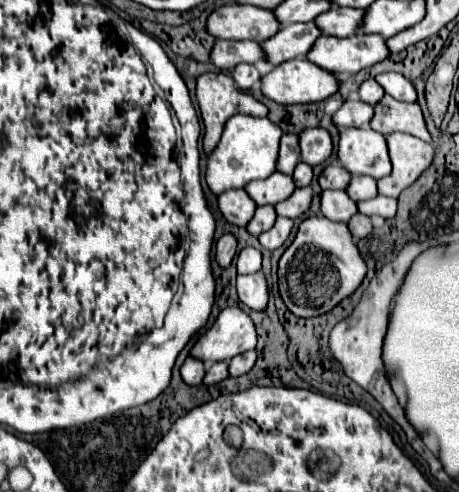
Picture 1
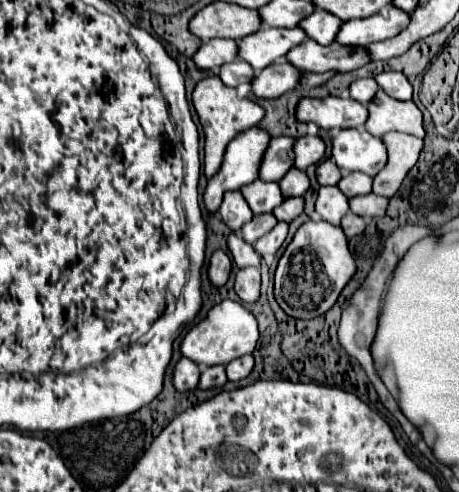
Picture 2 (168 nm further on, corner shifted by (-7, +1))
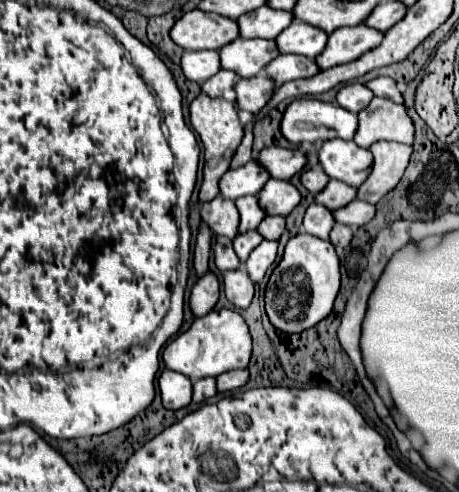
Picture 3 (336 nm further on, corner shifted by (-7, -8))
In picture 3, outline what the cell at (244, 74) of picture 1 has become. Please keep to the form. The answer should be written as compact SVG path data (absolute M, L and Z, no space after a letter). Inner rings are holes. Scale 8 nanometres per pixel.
M220 70L216 76L212 76L210 80L206 80L202 84L202 92L208 94L210 98L222 96L226 90L234 90L236 84L236 72L228 72L228 70Z

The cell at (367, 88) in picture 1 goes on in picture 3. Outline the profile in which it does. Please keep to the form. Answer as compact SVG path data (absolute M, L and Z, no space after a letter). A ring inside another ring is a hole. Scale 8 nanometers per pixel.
M364 84L344 86L344 88L338 92L338 96L336 96L336 100L338 100L338 104L340 104L342 108L346 108L346 110L350 110L350 112L356 112L356 114L358 114L362 108L366 108L372 98L374 98L372 90L366 88Z

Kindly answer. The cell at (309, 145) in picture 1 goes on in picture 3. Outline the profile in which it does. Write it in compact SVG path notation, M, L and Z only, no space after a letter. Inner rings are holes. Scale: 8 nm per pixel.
M270 146L260 152L258 162L270 172L272 178L290 180L292 176L296 176L304 170L304 166L308 164L308 158L300 148Z

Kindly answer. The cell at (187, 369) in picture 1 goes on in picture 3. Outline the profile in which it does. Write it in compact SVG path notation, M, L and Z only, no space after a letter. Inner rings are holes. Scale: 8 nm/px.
M164 370L158 378L158 388L162 394L162 404L168 410L178 410L192 402L192 382L180 372Z

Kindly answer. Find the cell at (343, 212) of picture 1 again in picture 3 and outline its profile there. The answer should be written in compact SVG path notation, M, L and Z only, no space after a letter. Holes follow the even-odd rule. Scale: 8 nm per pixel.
M310 204L308 210L306 210L302 228L304 228L308 234L316 236L316 238L328 240L330 230L332 230L334 224L336 224L336 220L334 220L334 216L332 216L332 212L330 212L328 208L324 208L324 206L320 206L320 204Z

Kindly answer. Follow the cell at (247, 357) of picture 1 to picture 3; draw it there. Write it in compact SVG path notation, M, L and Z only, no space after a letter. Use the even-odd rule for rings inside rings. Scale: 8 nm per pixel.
M230 370L230 372L224 372L220 374L218 378L218 390L220 392L228 392L228 390L236 390L236 388L242 388L246 382L248 382L248 370Z

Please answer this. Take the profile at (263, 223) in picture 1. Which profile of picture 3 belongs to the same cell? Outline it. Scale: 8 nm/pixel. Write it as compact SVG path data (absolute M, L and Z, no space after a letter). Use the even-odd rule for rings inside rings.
M248 230L248 232L238 234L238 236L234 238L234 250L236 250L236 254L240 256L240 260L246 262L248 254L250 254L262 240L264 240L264 238L260 236L258 230Z

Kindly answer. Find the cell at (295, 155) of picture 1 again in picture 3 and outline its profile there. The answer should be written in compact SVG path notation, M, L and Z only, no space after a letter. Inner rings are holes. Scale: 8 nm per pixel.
M252 158L248 164L228 170L220 180L220 194L228 200L236 200L246 194L258 194L264 184L270 180L270 174Z

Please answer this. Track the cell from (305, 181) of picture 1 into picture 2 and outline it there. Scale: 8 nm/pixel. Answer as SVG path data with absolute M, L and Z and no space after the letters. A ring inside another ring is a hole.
M292 167L292 169L278 181L278 185L280 185L282 195L288 199L288 197L300 197L300 195L304 195L304 193L308 191L308 187L310 187L310 181L308 181L308 177L306 177L304 171Z

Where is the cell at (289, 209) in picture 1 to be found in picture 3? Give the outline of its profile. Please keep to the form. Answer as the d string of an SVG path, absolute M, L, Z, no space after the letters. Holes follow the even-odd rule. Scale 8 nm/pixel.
M266 216L258 226L258 232L266 240L278 240L284 230L286 230L286 218L284 216Z

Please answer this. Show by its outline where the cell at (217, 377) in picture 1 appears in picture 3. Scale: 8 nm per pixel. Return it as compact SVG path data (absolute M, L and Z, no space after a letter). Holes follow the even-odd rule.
M202 378L194 384L194 402L204 402L208 398L214 398L218 394L216 390L216 378Z

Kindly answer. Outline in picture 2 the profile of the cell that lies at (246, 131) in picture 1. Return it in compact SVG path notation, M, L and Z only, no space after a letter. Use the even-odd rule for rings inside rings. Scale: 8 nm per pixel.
M252 127L230 141L218 175L208 181L208 187L204 191L204 207L208 213L218 213L222 195L226 191L240 189L242 185L258 179L256 171L260 167L260 159L268 147L268 141L270 137L266 131L260 131L258 127Z

